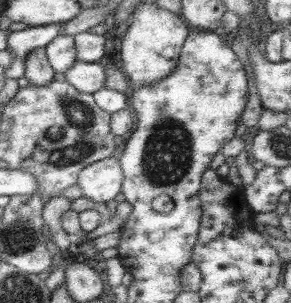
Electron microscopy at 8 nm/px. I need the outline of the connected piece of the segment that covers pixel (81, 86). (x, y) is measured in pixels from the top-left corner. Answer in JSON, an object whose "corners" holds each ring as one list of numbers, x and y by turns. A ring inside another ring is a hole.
{"corners":[[76,60,63,75,68,84,86,94,95,93,105,83,104,68,97,62]]}

